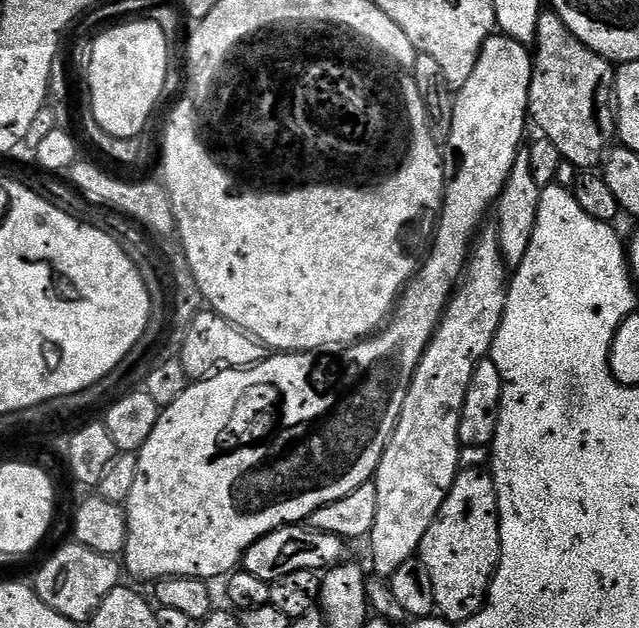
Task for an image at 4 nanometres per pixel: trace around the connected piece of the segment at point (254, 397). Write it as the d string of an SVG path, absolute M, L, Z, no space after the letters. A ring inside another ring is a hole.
M498 32L484 44L484 48L480 52L480 60L476 60L476 69L473 70L472 76L468 76L468 84L464 84L464 88L460 88L453 99L454 115L450 117L450 128L445 135L447 138L446 142L444 138L444 146L449 153L450 150L454 153L454 170L452 166L448 174L446 192L442 195L442 213L438 215L438 225L432 235L434 247L431 248L430 255L424 258L419 265L418 273L411 278L409 286L402 291L396 303L396 313L381 327L380 332L334 353L278 352L270 356L274 358L263 357L253 366L219 369L201 380L191 381L186 390L180 392L180 397L172 400L172 404L159 413L156 428L152 428L152 436L148 436L142 449L137 451L136 481L132 483L132 496L128 496L128 500L124 504L128 520L124 570L129 577L131 574L134 578L150 578L149 580L159 578L215 580L214 578L218 577L221 579L239 569L247 548L256 544L256 540L260 540L268 532L279 530L282 526L305 523L310 515L315 514L322 506L348 496L348 492L360 488L360 484L373 479L382 459L382 453L385 452L386 445L390 443L390 438L394 434L394 425L398 422L402 411L404 396L412 384L412 376L416 372L432 336L438 331L438 326L442 322L442 313L446 310L447 304L453 298L454 291L457 290L458 284L462 280L466 264L470 260L470 248L474 245L475 237L480 229L478 221L485 216L489 206L491 209L497 203L498 197L502 195L504 184L508 180L508 172L512 172L512 164L523 149L522 137L526 134L526 122L528 126L530 81L533 71L534 60L531 51L523 43L507 38L505 34Z

